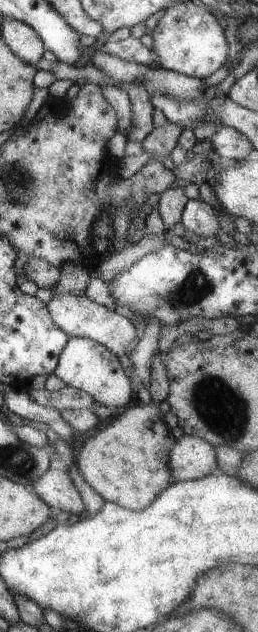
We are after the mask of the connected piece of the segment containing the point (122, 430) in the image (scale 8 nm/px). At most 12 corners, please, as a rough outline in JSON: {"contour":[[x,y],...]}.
{"contour":[[159,405],[125,406],[73,452],[105,502],[137,512],[172,484]]}

